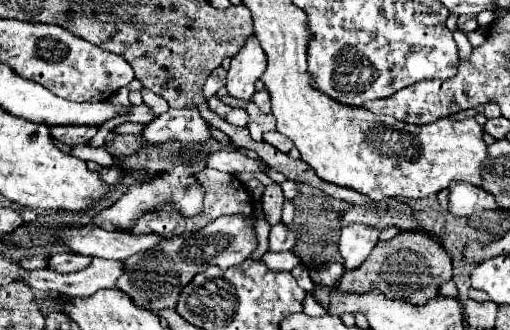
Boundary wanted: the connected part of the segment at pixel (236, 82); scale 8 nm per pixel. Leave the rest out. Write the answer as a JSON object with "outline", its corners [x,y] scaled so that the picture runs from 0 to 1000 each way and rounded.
{"outline":[[[494,109],[494,121],[486,121],[482,139],[455,176],[443,242],[447,291],[490,303],[498,285],[498,248],[518,224],[518,212],[522,212],[518,158],[502,109]]]}

